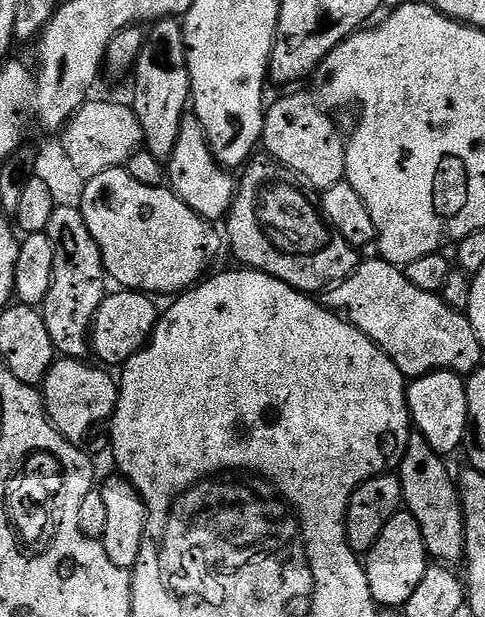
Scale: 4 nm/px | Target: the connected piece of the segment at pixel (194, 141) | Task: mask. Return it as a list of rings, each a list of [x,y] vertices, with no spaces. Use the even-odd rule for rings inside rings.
[[[195,115],[185,116],[181,123],[180,138],[177,139],[174,150],[176,161],[176,185],[174,192],[181,197],[199,217],[213,223],[219,222],[232,208],[232,201],[238,188],[233,174],[214,159],[208,149],[208,141],[204,138],[204,128]]]

